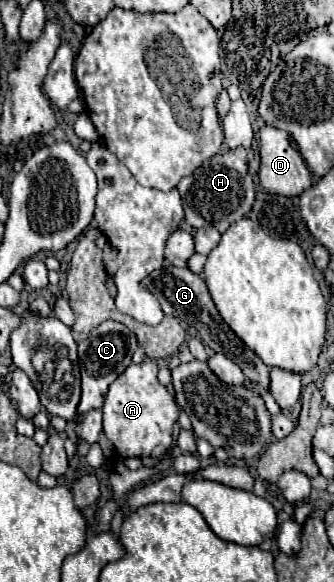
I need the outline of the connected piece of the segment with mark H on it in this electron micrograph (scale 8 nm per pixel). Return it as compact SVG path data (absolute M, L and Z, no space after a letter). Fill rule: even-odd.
M221 150L217 156L205 160L193 174L185 176L177 190L183 198L185 222L191 228L213 226L221 234L237 220L249 216L255 202L255 182L247 168L247 152Z

